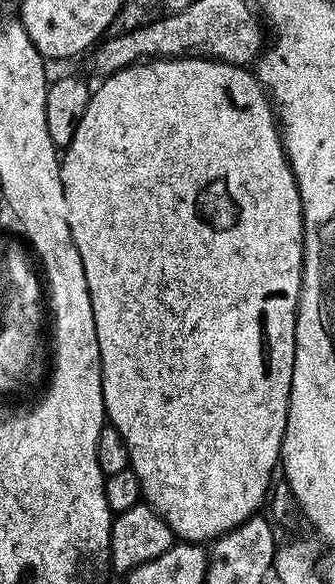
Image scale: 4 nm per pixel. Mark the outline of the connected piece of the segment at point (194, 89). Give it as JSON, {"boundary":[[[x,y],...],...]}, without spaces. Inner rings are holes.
{"boundary":[[[158,57],[158,58],[156,58],[156,59],[146,59],[146,60],[144,60],[144,61],[139,61],[139,62],[137,62],[137,64],[136,64],[136,65],[129,65],[129,66],[127,66],[127,67],[126,67],[126,69],[121,69],[121,70],[119,70],[119,71],[118,71],[118,72],[117,72],[117,73],[111,73],[111,74],[108,74],[108,76],[106,76],[106,77],[105,77],[105,78],[104,78],[104,80],[102,80],[102,81],[105,81],[105,82],[103,82],[103,83],[102,83],[102,85],[101,85],[101,86],[99,86],[99,87],[98,87],[98,89],[97,89],[97,86],[96,86],[96,88],[94,88],[94,89],[93,89],[93,90],[92,90],[92,93],[91,93],[91,96],[90,96],[90,99],[89,99],[89,102],[88,102],[88,103],[87,103],[87,115],[83,115],[83,119],[79,119],[79,127],[75,127],[75,139],[71,139],[71,143],[70,143],[70,144],[69,144],[69,145],[66,145],[66,146],[64,146],[64,149],[63,149],[63,156],[62,156],[62,157],[61,157],[61,182],[62,182],[62,183],[63,183],[63,195],[64,195],[64,196],[65,196],[65,210],[66,210],[66,211],[67,211],[67,223],[68,223],[68,224],[69,224],[69,226],[70,226],[70,227],[71,227],[71,235],[72,235],[72,236],[73,236],[73,242],[74,242],[74,243],[75,243],[75,247],[76,247],[76,248],[77,248],[77,250],[78,250],[78,251],[79,251],[79,255],[80,255],[80,256],[81,256],[81,258],[82,258],[82,259],[83,259],[83,271],[84,271],[84,272],[85,272],[85,274],[86,274],[86,275],[87,275],[87,287],[88,287],[88,288],[89,288],[89,290],[90,290],[90,291],[91,291],[91,307],[92,307],[92,308],[93,308],[93,310],[94,310],[94,311],[95,311],[95,331],[96,331],[96,332],[97,332],[97,334],[98,334],[98,335],[99,335],[99,355],[100,355],[100,356],[101,356],[101,382],[102,382],[102,383],[103,383],[103,403],[104,403],[104,404],[105,404],[105,416],[106,416],[106,418],[107,418],[107,421],[108,421],[108,424],[110,424],[110,425],[114,425],[114,427],[116,427],[116,428],[117,428],[117,430],[118,430],[118,431],[119,431],[119,435],[123,435],[123,443],[127,443],[127,451],[128,451],[128,452],[129,452],[129,463],[130,463],[130,466],[131,466],[131,468],[132,468],[132,470],[133,470],[133,473],[134,473],[134,475],[135,475],[135,476],[136,476],[136,477],[137,477],[137,478],[138,478],[138,479],[139,479],[139,483],[140,483],[140,484],[141,484],[141,495],[142,495],[142,498],[144,498],[144,500],[145,500],[145,501],[146,501],[146,502],[147,502],[147,504],[148,504],[148,505],[150,505],[150,507],[152,507],[152,508],[153,508],[153,509],[154,509],[154,511],[156,511],[156,512],[157,512],[157,514],[158,514],[158,515],[160,515],[160,517],[161,517],[161,518],[163,518],[163,520],[164,520],[164,521],[166,521],[166,522],[167,522],[167,524],[168,524],[168,525],[169,525],[169,526],[170,526],[170,527],[171,527],[171,531],[172,531],[172,532],[173,532],[173,535],[174,535],[174,538],[177,538],[177,539],[180,539],[180,540],[182,540],[182,541],[192,541],[192,542],[194,542],[194,543],[209,543],[209,542],[212,542],[212,541],[213,541],[213,540],[214,540],[214,539],[216,539],[216,538],[219,538],[219,537],[221,537],[221,536],[223,536],[223,534],[225,534],[225,533],[229,533],[229,532],[230,532],[230,531],[232,531],[232,530],[233,530],[233,529],[234,529],[234,528],[235,528],[235,527],[239,527],[239,526],[240,526],[240,525],[241,525],[241,524],[243,524],[243,522],[245,522],[245,521],[250,521],[250,519],[252,519],[252,518],[253,518],[253,517],[256,517],[256,516],[258,516],[258,513],[259,513],[259,510],[260,510],[260,509],[257,509],[257,508],[259,508],[259,507],[260,507],[260,505],[261,505],[261,508],[262,508],[262,506],[264,506],[264,505],[265,505],[265,504],[266,504],[266,501],[267,501],[267,498],[268,498],[268,495],[269,495],[269,493],[270,493],[270,485],[271,485],[271,483],[272,483],[272,473],[273,473],[273,471],[274,471],[274,469],[275,469],[275,468],[276,468],[276,466],[277,466],[277,465],[278,465],[278,464],[279,464],[279,462],[280,462],[280,459],[281,459],[281,444],[282,444],[282,443],[283,443],[283,435],[284,435],[284,434],[285,434],[285,428],[286,428],[286,427],[287,427],[287,415],[288,415],[288,414],[289,414],[289,400],[290,400],[290,399],[291,399],[291,379],[292,379],[292,378],[293,378],[293,368],[294,368],[294,367],[295,367],[295,323],[296,323],[296,322],[297,322],[297,304],[298,304],[298,303],[299,303],[299,295],[300,295],[300,294],[301,294],[301,280],[302,280],[302,279],[303,279],[303,211],[302,211],[302,210],[301,210],[301,196],[300,196],[300,195],[299,195],[299,187],[298,187],[298,186],[297,186],[297,184],[296,184],[296,183],[295,183],[295,175],[294,175],[294,174],[293,174],[293,169],[292,169],[292,168],[291,168],[291,166],[290,166],[290,165],[289,165],[289,156],[288,156],[288,155],[287,155],[287,154],[286,154],[286,153],[285,153],[285,147],[284,147],[284,144],[283,144],[283,142],[282,142],[282,140],[281,140],[281,129],[280,129],[280,128],[279,128],[279,122],[278,122],[278,119],[277,119],[277,115],[276,115],[276,112],[275,112],[275,110],[274,110],[274,108],[273,108],[273,103],[272,103],[272,100],[271,100],[271,98],[270,98],[270,96],[269,96],[269,94],[268,94],[268,93],[266,93],[266,91],[265,91],[265,89],[264,89],[264,88],[263,88],[263,87],[262,87],[262,86],[261,86],[261,83],[260,83],[260,81],[258,81],[258,80],[257,80],[257,78],[256,78],[256,76],[254,76],[254,74],[253,74],[253,73],[252,73],[252,72],[250,72],[250,70],[249,70],[249,69],[248,69],[248,68],[245,68],[245,67],[242,67],[242,66],[240,66],[240,65],[228,65],[228,64],[227,64],[227,63],[223,63],[223,62],[222,62],[222,61],[210,61],[210,60],[209,60],[209,58],[208,58],[208,57]]]}

